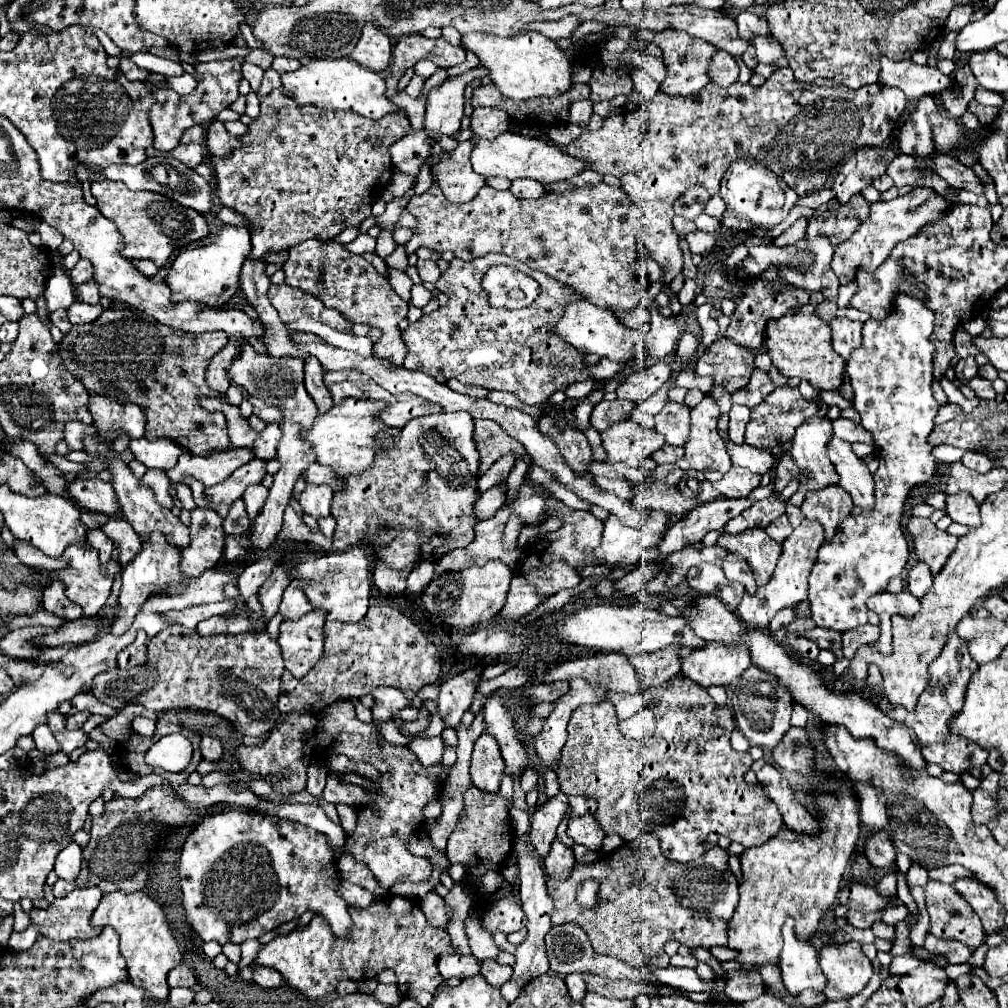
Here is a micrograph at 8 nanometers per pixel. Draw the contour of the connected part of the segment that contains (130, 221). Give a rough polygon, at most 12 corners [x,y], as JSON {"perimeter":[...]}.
{"perimeter":[[93,181],[125,259],[165,267],[209,235],[201,213],[159,193]]}

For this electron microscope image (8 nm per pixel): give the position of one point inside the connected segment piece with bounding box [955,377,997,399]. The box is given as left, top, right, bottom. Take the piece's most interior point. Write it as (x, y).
(983, 389)

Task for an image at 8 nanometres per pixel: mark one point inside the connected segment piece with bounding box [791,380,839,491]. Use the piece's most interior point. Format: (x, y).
(810, 443)

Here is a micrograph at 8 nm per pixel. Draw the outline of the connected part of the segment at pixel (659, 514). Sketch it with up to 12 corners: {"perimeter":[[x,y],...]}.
{"perimeter":[[667,513],[641,529],[615,515],[605,521],[595,563],[609,569],[639,565],[659,545]]}

